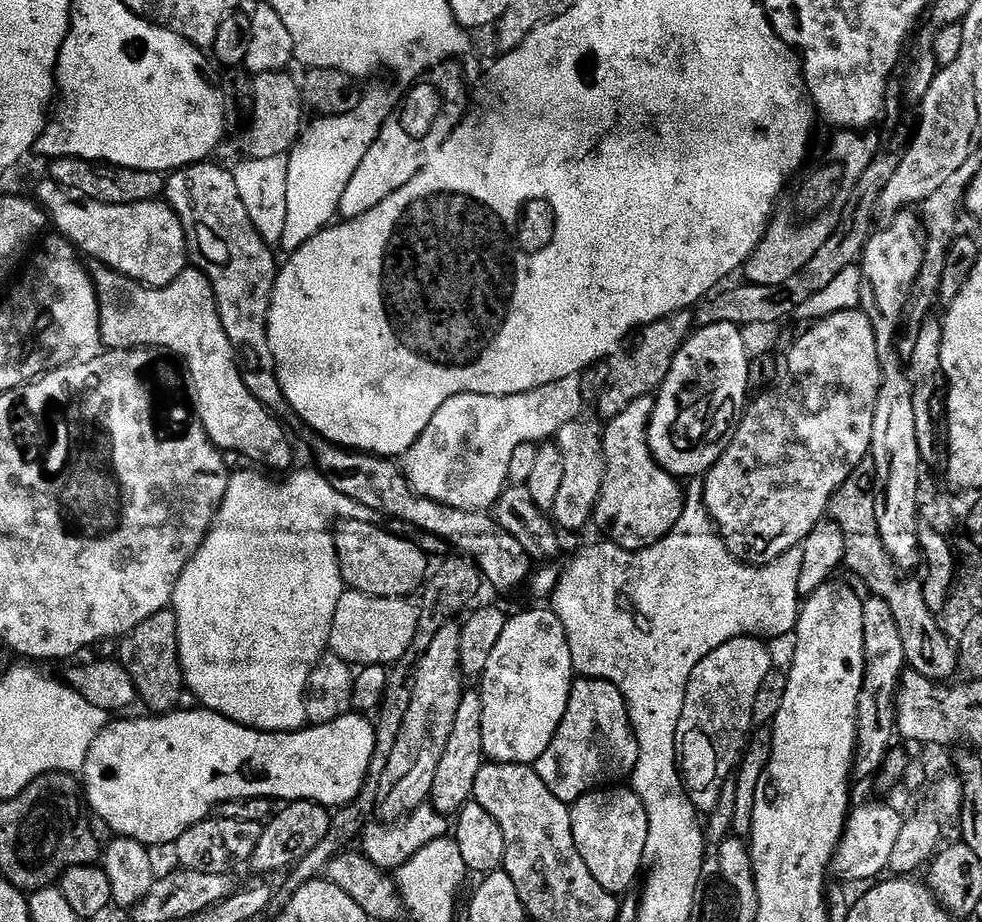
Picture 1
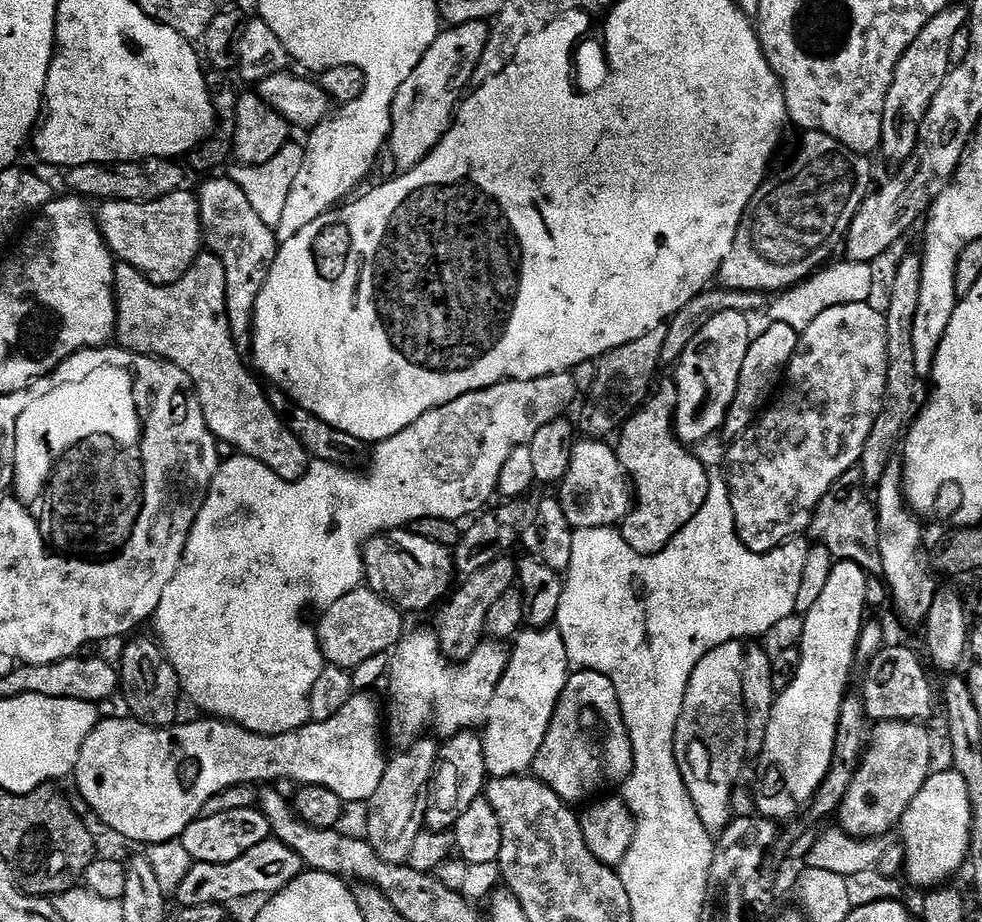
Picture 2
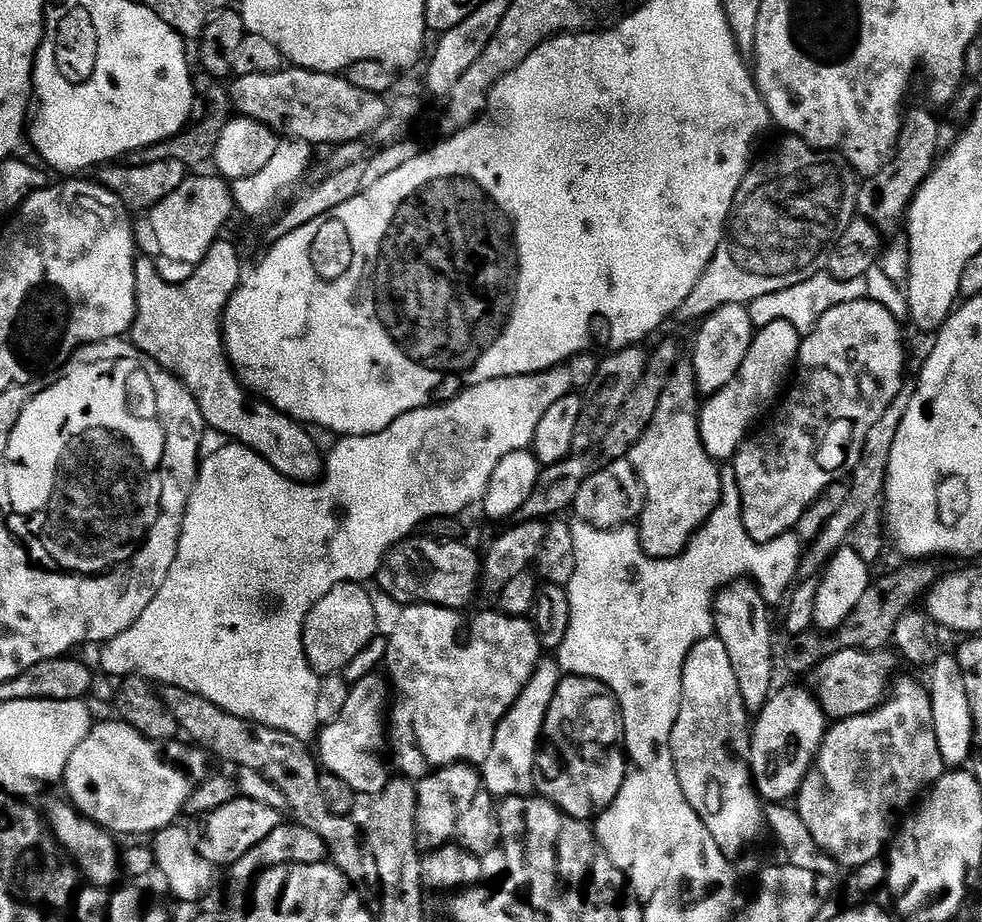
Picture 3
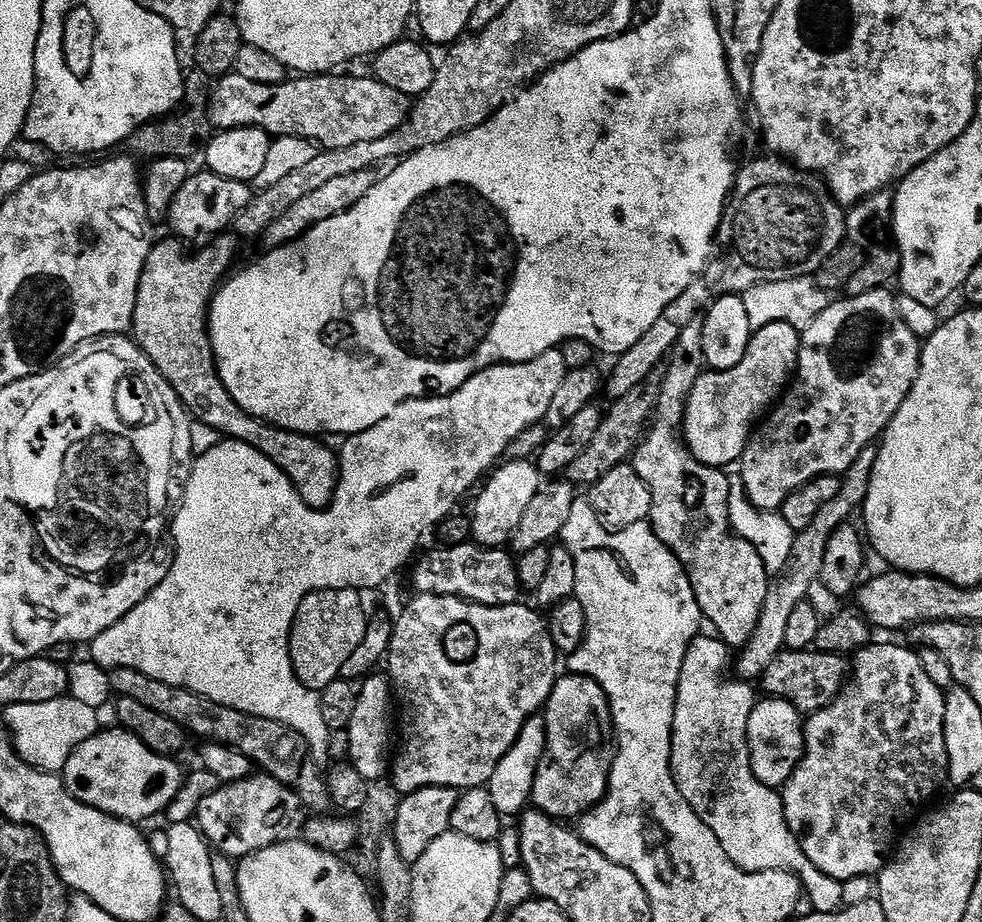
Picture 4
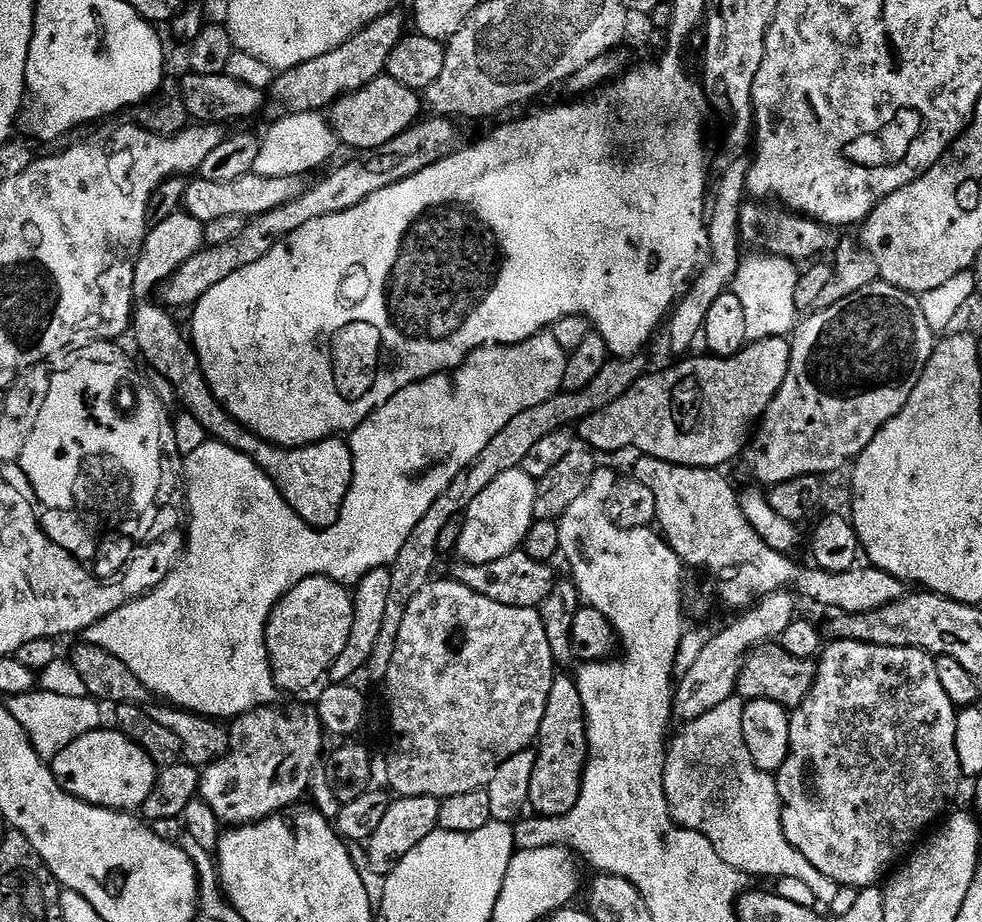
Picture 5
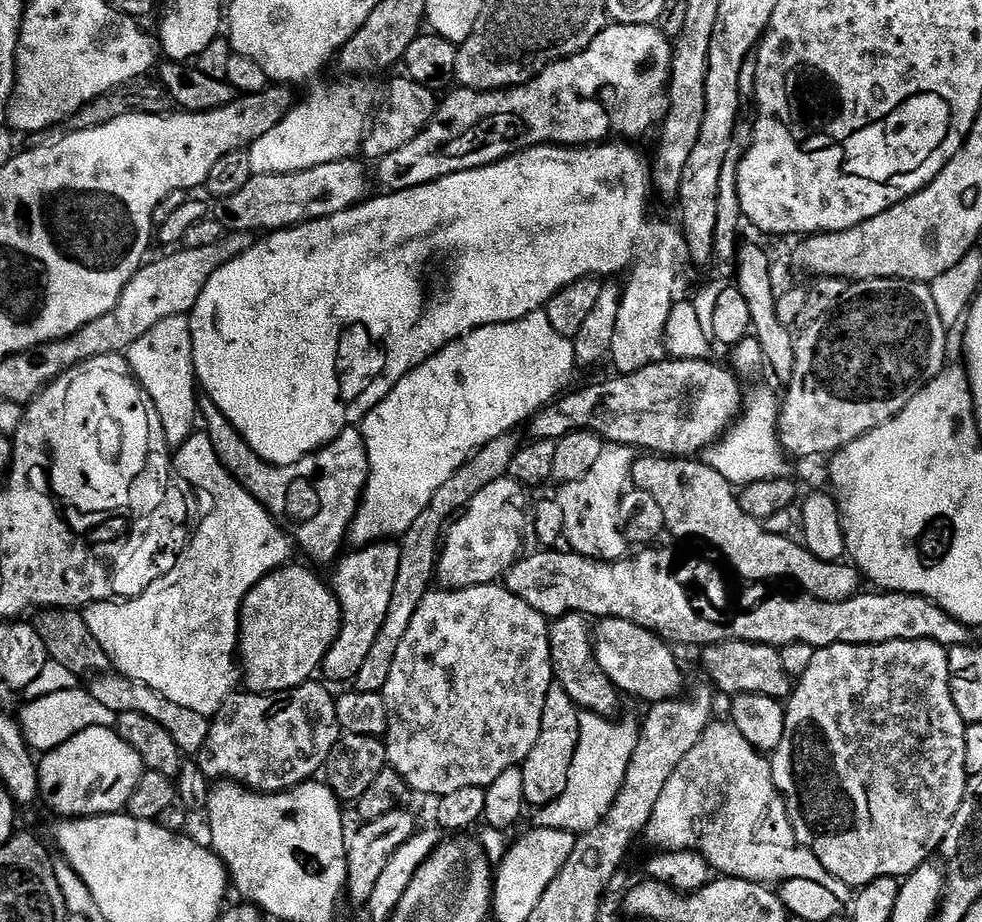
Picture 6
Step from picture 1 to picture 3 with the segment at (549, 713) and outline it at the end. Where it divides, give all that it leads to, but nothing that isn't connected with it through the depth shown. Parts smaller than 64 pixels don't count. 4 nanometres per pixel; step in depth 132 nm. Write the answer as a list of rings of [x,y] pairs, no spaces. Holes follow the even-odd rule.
[[[541,659],[540,666],[530,678],[530,682],[522,690],[514,706],[510,706],[506,718],[502,718],[498,734],[494,734],[490,758],[486,758],[482,765],[483,791],[497,798],[533,795],[536,786],[534,762],[536,749],[540,746],[540,731],[546,722],[546,710],[550,710],[550,702],[554,702],[554,690],[558,690],[561,679],[560,665],[555,659]]]

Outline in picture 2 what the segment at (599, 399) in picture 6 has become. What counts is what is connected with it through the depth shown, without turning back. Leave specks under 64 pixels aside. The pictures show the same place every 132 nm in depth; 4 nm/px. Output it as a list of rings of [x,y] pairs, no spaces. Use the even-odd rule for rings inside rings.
[[[769,323],[767,327],[768,329],[761,336],[759,333],[753,339],[752,345],[746,350],[746,362],[742,362],[742,374],[738,374],[738,390],[734,394],[734,402],[724,419],[722,432],[723,435],[728,435],[728,438],[741,436],[749,426],[756,423],[762,409],[773,399],[788,363],[796,355],[796,347],[800,341],[799,332],[786,324]]]

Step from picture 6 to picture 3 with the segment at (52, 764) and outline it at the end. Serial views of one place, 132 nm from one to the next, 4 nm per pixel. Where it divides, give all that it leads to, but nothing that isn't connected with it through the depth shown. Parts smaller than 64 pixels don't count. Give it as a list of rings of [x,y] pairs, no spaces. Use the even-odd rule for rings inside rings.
[[[113,718],[105,724],[93,723],[86,738],[78,742],[78,750],[70,754],[70,762],[64,771],[62,787],[65,788],[67,799],[81,816],[92,820],[105,832],[124,836],[140,836],[143,832],[155,834],[164,828],[173,827],[182,816],[190,794],[203,780],[210,775],[208,769],[209,753],[199,746],[183,742],[164,742],[148,740],[138,730]]]

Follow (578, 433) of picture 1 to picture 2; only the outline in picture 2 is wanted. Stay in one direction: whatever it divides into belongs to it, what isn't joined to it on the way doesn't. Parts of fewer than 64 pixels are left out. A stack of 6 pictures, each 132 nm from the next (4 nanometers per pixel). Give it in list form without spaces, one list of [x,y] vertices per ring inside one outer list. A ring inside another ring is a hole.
[[[600,438],[577,439],[570,458],[570,466],[558,485],[558,491],[562,514],[566,514],[566,522],[570,522],[574,530],[588,527],[611,528],[619,525],[634,507],[634,485],[628,473],[624,471],[622,462],[616,457],[615,447]]]

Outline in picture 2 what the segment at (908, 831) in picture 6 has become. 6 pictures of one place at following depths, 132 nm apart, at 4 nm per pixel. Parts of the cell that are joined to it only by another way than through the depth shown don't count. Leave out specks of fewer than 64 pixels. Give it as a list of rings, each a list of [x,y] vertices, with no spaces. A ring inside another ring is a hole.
[[[882,720],[871,725],[868,734],[868,747],[860,759],[858,774],[854,774],[854,782],[850,782],[850,790],[842,798],[838,813],[838,828],[848,836],[858,840],[873,840],[876,837],[887,837],[888,831],[895,829],[900,819],[906,814],[910,802],[922,790],[922,786],[932,775],[932,736],[923,723],[914,720]]]

